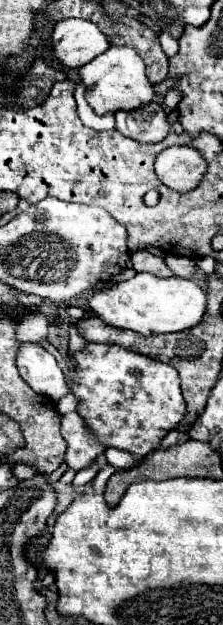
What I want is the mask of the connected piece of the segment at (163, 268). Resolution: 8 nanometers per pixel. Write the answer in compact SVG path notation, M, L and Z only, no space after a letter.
M138 251L132 253L132 265L136 271L148 271L154 273L158 277L172 277L174 273L168 269L168 265L164 263L164 259L150 255L148 251Z

